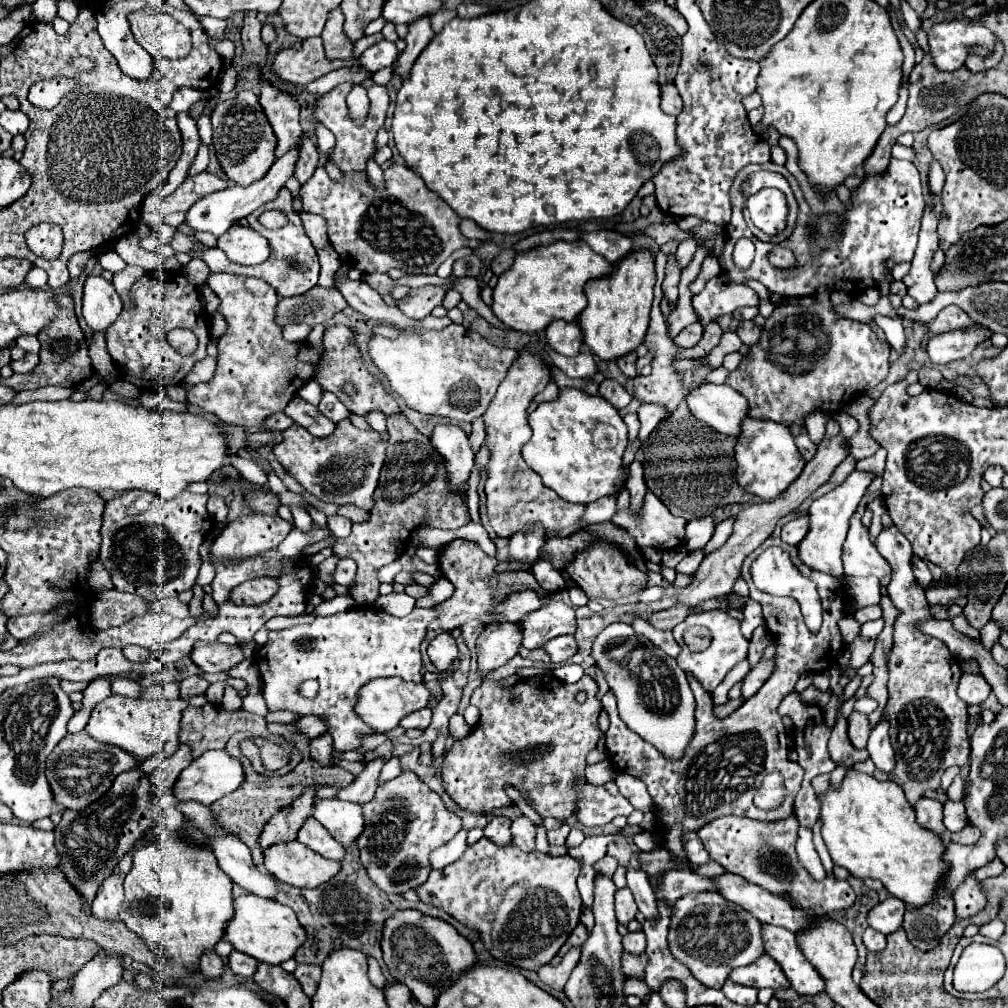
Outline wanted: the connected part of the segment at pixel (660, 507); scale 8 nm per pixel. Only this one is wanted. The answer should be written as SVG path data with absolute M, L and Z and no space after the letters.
M651 490L645 492L637 512L631 508L617 510L611 522L629 530L641 548L649 546L655 550L673 550L681 546L687 524L683 518L675 518Z

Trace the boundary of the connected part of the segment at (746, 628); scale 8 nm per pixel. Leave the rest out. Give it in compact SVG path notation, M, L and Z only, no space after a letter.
M749 600L749 604L745 604L743 608L743 622L741 622L741 632L745 634L745 638L751 638L753 630L757 626L763 626L763 614L761 614L761 606L755 600Z

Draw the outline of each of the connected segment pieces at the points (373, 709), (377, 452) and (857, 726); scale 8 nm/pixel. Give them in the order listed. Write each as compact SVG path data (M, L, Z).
M377 678L361 686L361 692L357 694L355 712L357 716L361 716L365 724L369 724L369 728L373 728L373 732L387 732L395 728L405 714L427 706L429 700L431 700L431 692L423 684L405 682L401 678Z
M345 418L337 422L335 432L325 438L309 434L299 424L291 424L287 430L283 430L281 438L283 440L273 446L275 458L309 494L329 504L353 504L357 508L371 510L373 490L379 480L387 444L377 430L361 430Z
M853 710L853 714L849 716L849 740L855 748L865 748L869 730L871 730L871 726L869 726L867 714Z

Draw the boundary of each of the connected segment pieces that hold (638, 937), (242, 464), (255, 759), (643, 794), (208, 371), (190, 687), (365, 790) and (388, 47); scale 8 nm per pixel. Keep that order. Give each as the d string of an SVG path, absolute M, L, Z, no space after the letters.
M629 932L625 938L623 938L623 948L629 952L629 954L643 954L645 952L645 934L643 932Z
M231 452L227 454L227 458L243 474L243 478L247 478L253 484L267 486L267 474L255 460L247 460L247 458L241 458L239 454L231 454Z
M243 740L241 742L241 750L243 750L243 754L251 760L251 764L253 764L253 768L257 768L257 770L261 770L261 772L269 772L265 766L263 766L263 762L261 762L261 756L259 756L259 746L253 742L253 740Z
M621 772L621 774L617 774L615 782L619 786L619 794L623 794L633 804L633 808L643 810L643 812L653 810L653 800L649 798L649 792L647 792L643 780L637 780L635 776Z
M205 358L205 360L201 360L201 362L197 362L195 366L193 366L193 370L189 372L189 376L185 376L185 380L183 380L183 384L185 384L185 388L191 388L191 386L195 386L195 384L199 384L199 382L205 382L205 380L211 380L213 378L213 372L215 372L215 358Z
M189 676L179 686L181 686L181 696L187 698L193 694L203 694L209 688L209 682L203 676Z
M375 758L375 760L367 762L363 772L353 780L353 784L349 784L347 788L341 788L337 796L341 800L349 800L349 802L357 802L357 804L369 802L377 790L377 782L379 782L383 764L385 764L383 758Z
M381 40L379 44L367 48L361 56L359 56L359 62L363 68L367 68L369 72L375 72L379 68L385 68L385 66L393 66L393 62L397 60L397 46L393 42L387 42L387 40Z

